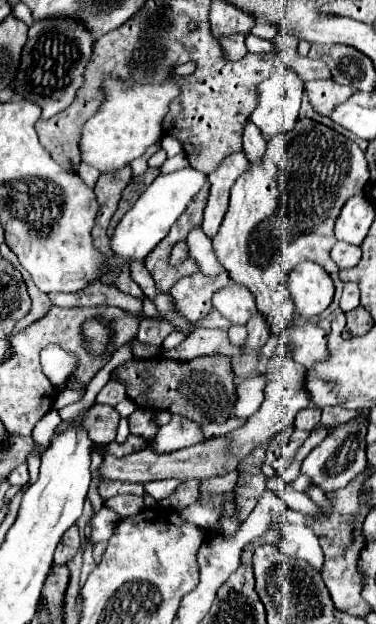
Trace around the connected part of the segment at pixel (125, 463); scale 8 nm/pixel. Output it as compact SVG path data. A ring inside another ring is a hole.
M285 347L277 357L269 359L269 365L267 365L267 371L265 371L267 377L269 377L269 383L265 387L265 401L263 401L261 409L253 417L249 417L249 421L245 425L241 425L239 429L231 431L225 437L203 441L203 443L197 443L193 447L179 449L179 451L173 451L173 453L157 455L151 449L145 449L145 451L127 455L123 459L117 459L113 455L105 455L105 459L99 467L101 481L139 481L139 483L147 483L147 481L153 481L153 479L171 479L171 477L177 477L179 481L189 481L189 479L217 477L217 475L225 475L229 471L235 471L239 467L239 463L243 463L245 457L257 445L267 443L277 433L293 429L297 413L311 403L309 393L303 389L305 371L307 369L303 365L291 361L289 347Z

